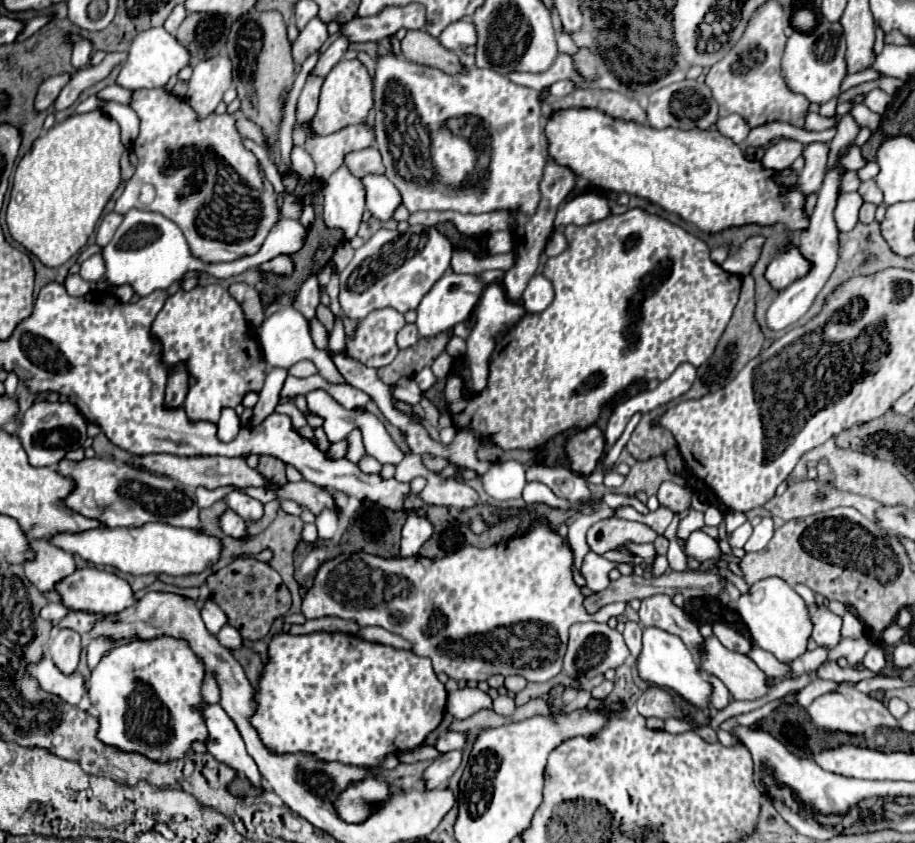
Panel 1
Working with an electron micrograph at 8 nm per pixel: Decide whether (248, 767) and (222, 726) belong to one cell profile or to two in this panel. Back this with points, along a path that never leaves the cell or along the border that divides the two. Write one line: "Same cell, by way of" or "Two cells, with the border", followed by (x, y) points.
Same cell, by way of (239, 749), (227, 740)

